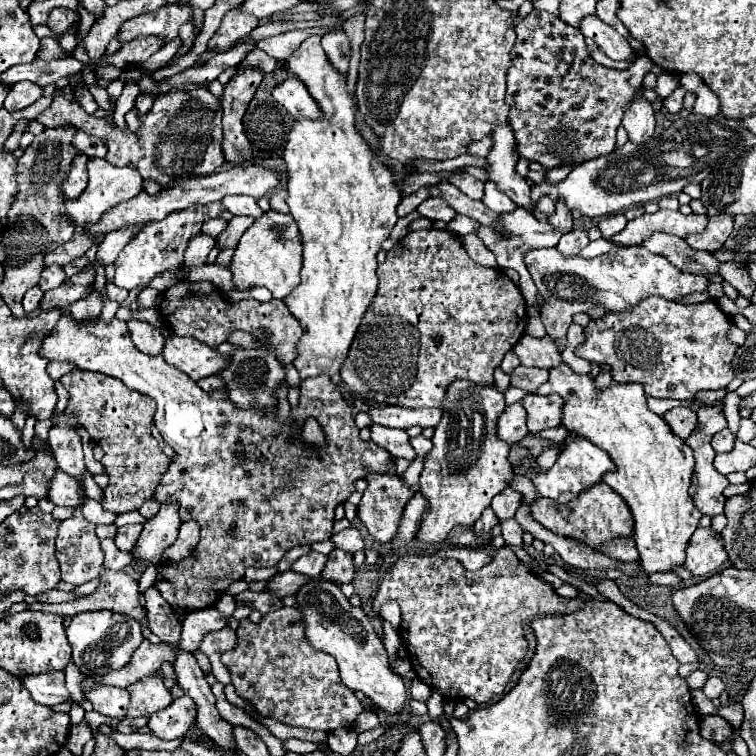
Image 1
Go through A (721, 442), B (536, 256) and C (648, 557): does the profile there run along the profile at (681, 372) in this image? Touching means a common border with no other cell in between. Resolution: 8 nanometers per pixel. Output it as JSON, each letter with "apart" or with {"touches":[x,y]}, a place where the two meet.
{"A":"apart","B":{"touches":[641,301]},"C":{"touches":[632,383]}}

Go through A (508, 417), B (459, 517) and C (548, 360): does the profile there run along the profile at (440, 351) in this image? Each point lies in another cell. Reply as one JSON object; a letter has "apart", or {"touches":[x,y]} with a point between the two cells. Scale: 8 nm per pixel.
{"A":"apart","B":{"touches":[462,379]},"C":{"touches":[517,341]}}

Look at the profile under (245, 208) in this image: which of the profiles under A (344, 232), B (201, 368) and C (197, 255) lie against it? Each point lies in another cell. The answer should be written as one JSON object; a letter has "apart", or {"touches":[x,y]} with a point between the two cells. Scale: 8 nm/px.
{"A":"apart","B":"apart","C":"apart"}

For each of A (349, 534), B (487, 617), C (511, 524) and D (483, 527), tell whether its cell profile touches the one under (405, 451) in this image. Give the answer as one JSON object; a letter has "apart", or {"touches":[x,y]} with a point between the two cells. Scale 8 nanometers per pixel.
{"A":"apart","B":"apart","C":"apart","D":"apart"}

